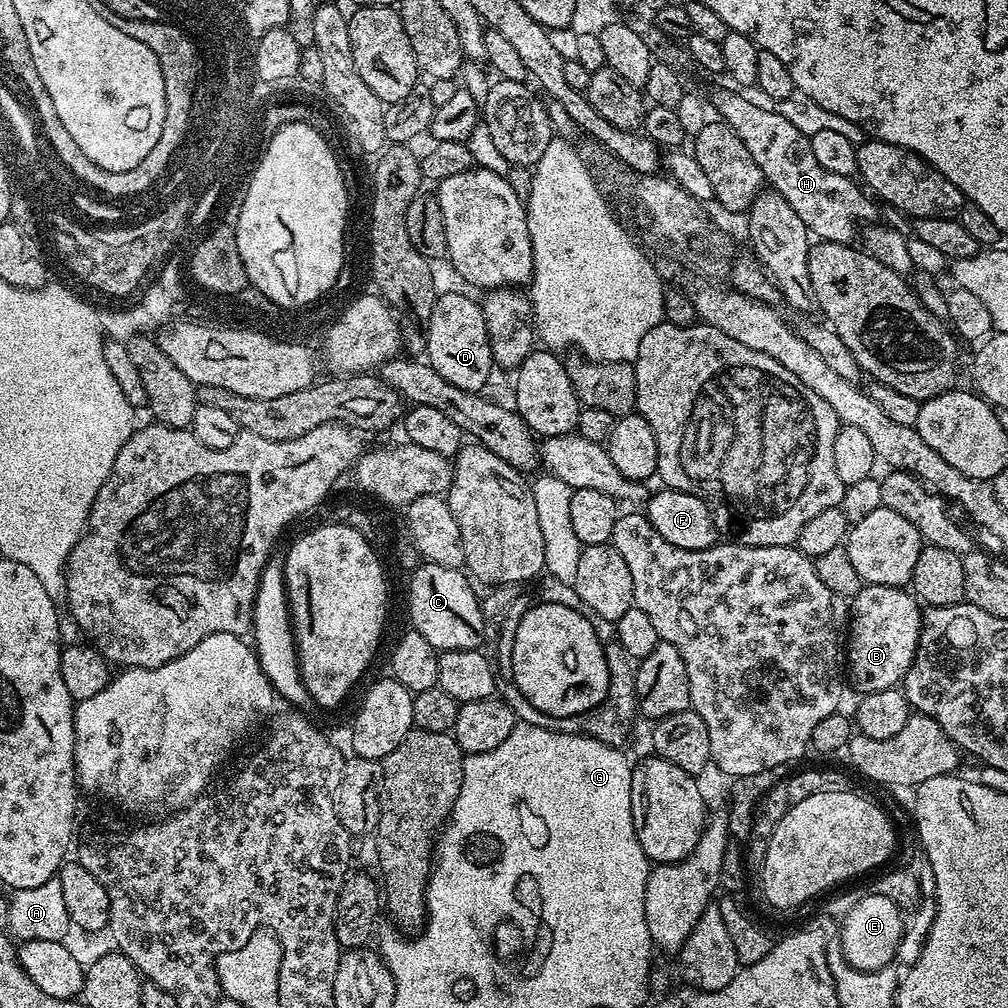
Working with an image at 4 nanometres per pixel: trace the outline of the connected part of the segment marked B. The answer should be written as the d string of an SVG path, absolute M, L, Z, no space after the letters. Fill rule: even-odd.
M863 585L851 599L848 624L851 638L846 652L851 656L850 676L857 693L864 695L897 687L916 659L923 628L923 611L916 598L904 588Z

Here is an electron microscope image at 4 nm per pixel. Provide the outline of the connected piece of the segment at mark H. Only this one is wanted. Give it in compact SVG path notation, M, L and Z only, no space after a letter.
M728 88L718 89L712 100L710 96L711 107L715 115L717 112L728 123L729 130L740 139L737 140L739 147L750 150L750 158L758 162L758 170L762 170L771 191L782 194L782 198L790 202L794 214L802 218L809 233L817 241L852 244L856 227L859 224L871 225L877 219L877 201L853 177L842 177L841 174L832 174L826 170L814 158L809 137L802 134L798 126L786 122L786 118L782 118L775 107L755 104L744 97L747 95L743 91Z

